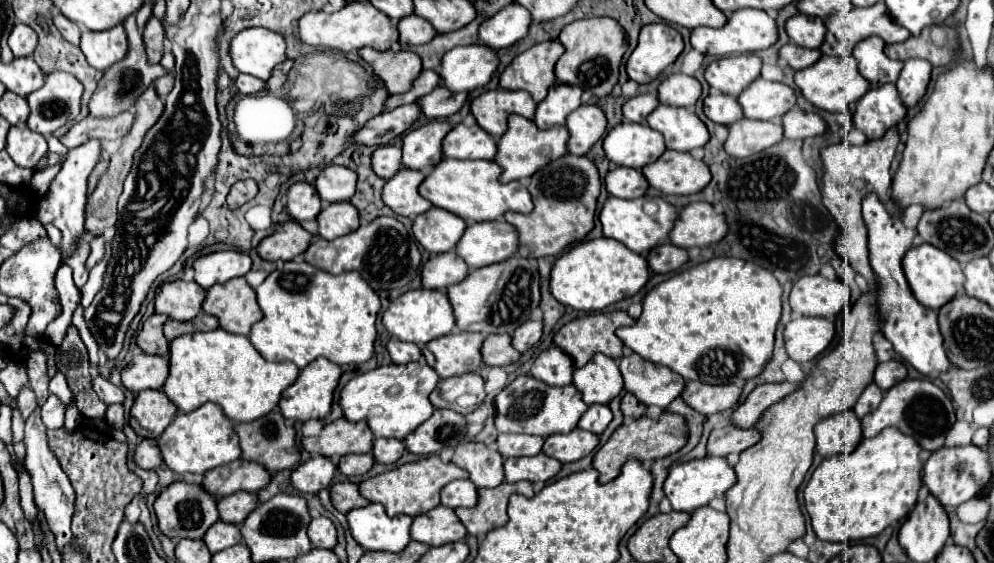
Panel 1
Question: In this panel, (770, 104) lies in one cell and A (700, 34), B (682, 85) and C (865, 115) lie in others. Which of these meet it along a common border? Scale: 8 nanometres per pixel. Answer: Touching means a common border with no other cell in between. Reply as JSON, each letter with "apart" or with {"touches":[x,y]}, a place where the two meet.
{"A":"apart","B":"apart","C":"apart"}

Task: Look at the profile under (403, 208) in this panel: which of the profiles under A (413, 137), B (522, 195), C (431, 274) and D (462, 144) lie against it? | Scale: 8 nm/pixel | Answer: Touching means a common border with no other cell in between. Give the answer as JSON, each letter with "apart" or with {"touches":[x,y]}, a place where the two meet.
{"A":{"touches":[413,169]},"B":{"touches":[422,195]},"C":"apart","D":"apart"}

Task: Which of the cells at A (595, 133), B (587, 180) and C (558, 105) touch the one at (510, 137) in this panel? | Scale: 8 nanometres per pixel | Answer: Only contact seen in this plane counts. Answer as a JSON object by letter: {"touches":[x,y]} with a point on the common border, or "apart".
{"A":{"touches":[568,139]},"B":{"touches":[546,165]},"C":{"touches":[545,128]}}

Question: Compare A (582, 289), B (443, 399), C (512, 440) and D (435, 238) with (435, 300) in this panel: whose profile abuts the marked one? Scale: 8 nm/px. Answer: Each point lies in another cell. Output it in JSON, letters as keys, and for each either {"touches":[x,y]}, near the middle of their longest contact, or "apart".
{"A":"apart","B":"apart","C":"apart","D":"apart"}

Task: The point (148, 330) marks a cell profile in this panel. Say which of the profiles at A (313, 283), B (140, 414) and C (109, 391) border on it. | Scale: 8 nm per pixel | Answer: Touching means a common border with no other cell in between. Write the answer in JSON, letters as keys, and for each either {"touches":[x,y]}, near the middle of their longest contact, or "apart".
{"A":"apart","B":"apart","C":"apart"}

